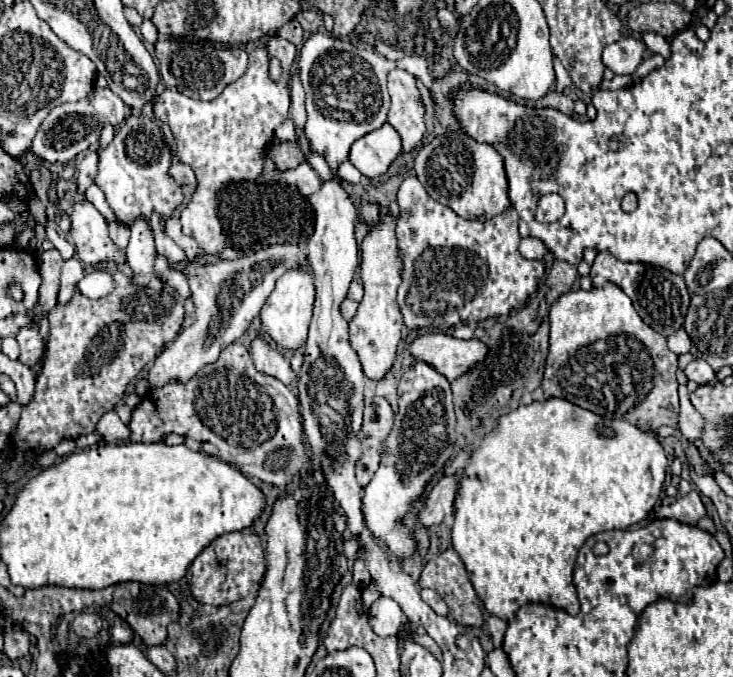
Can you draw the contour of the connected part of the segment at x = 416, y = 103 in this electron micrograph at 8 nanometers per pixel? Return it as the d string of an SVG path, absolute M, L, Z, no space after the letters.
M393 69L389 73L389 95L391 109L387 121L401 135L403 151L411 151L425 133L425 107L421 105L415 77L403 69Z

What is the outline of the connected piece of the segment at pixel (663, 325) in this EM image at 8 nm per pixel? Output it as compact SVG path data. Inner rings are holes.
M601 251L595 257L589 277L595 287L603 287L607 281L621 287L625 291L625 295L633 301L633 307L641 315L641 319L649 327L653 327L657 333L669 337L669 335L673 335L673 331L683 327L685 311L689 307L689 291L687 291L681 275L675 275L675 273L655 267L655 265L647 267L645 263L623 263L623 261L615 259L609 251ZM647 269L649 269L649 279L645 279Z

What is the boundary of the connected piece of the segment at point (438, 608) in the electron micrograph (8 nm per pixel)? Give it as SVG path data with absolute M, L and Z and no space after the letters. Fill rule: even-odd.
M421 589L421 599L437 613L437 615L443 615L447 617L449 609L447 609L447 603L443 601L443 597L439 597L433 589Z

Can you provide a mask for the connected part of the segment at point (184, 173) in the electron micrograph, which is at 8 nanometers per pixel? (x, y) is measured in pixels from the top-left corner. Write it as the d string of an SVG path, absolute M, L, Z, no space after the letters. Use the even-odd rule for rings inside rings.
M173 161L169 167L169 175L179 183L179 185L195 185L195 173L189 165Z

